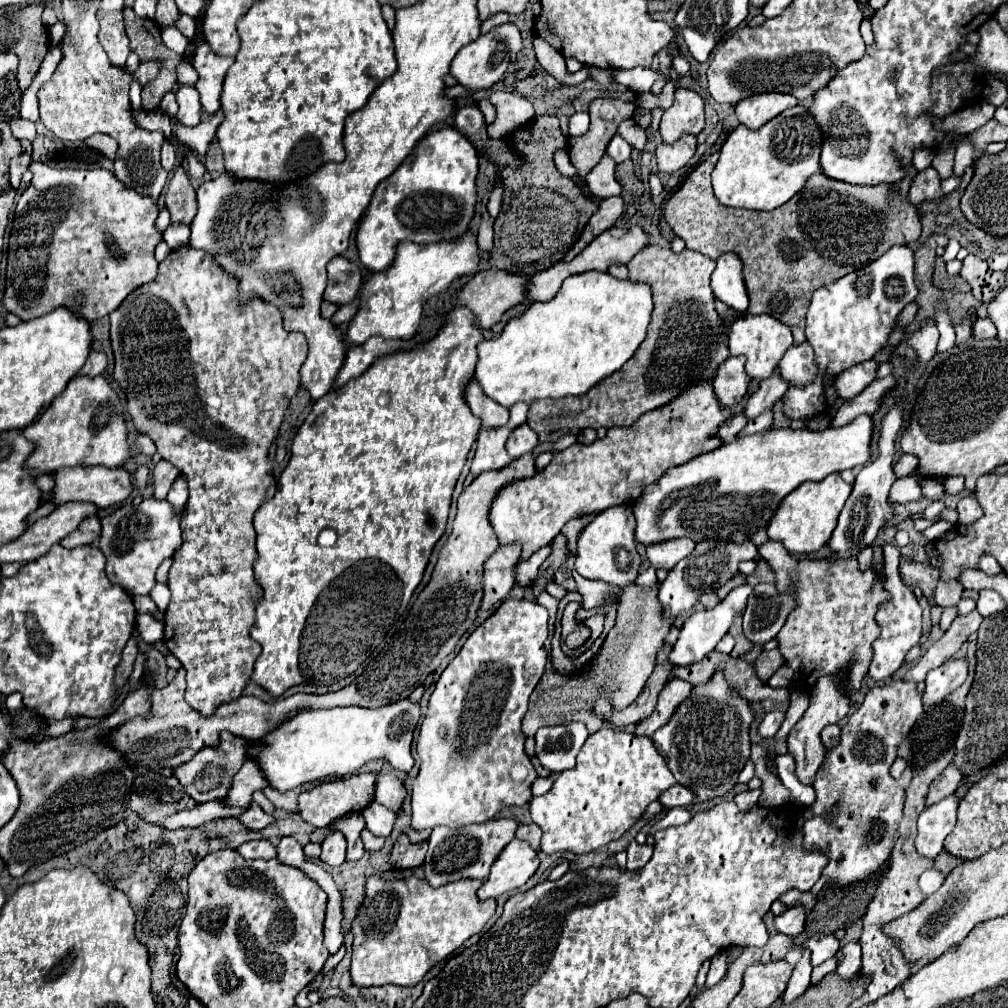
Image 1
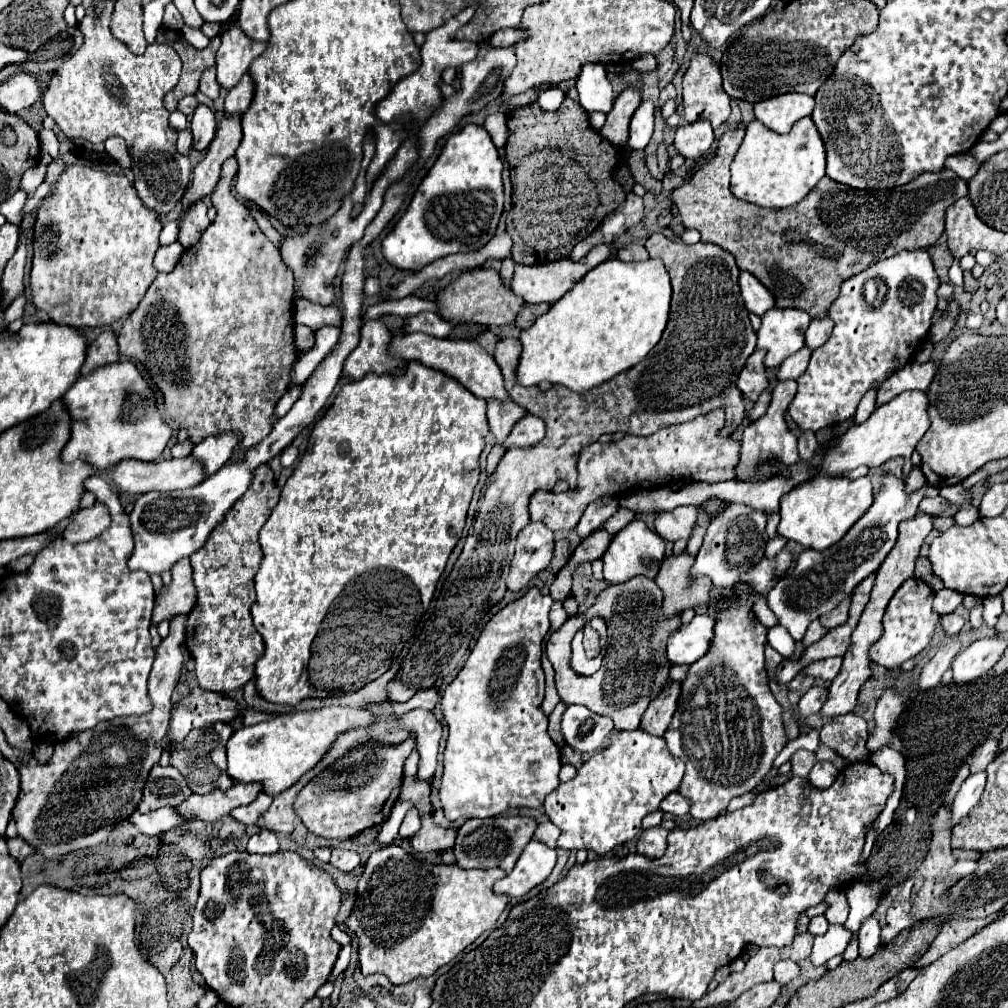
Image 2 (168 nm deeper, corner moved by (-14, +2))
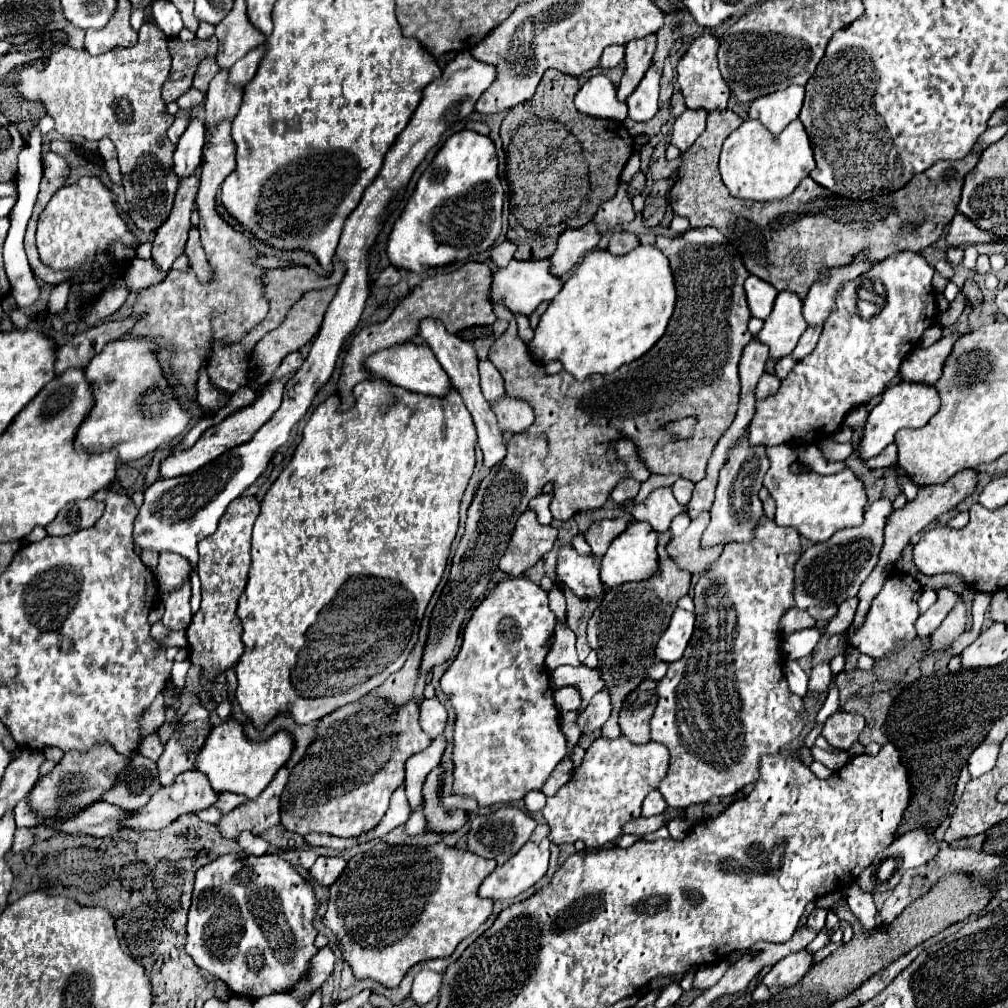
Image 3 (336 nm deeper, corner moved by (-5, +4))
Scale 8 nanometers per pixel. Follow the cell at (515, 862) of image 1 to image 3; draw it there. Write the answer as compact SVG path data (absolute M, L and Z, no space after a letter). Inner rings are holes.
M527 842L509 862L497 866L493 874L489 874L479 886L479 894L483 898L503 900L515 898L535 882L539 882L549 864L549 846Z

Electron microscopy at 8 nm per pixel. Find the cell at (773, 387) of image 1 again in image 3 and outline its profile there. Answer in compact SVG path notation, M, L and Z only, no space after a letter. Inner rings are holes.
M807 328L805 334L803 334L803 336L799 338L799 342L797 342L797 348L795 348L789 356L795 358L795 360L803 360L803 358L815 348L819 334L821 334L821 328Z

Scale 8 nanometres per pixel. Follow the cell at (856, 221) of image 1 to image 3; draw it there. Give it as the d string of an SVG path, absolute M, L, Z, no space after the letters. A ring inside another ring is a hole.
M725 110L707 116L705 132L683 154L679 180L669 192L673 214L685 216L693 228L713 226L729 242L737 240L737 250L747 272L769 282L777 292L797 292L805 300L809 288L825 278L827 270L843 268L855 256L867 252L867 260L883 260L891 254L911 250L921 252L931 246L957 212L963 178L975 168L979 156L965 156L957 162L941 162L913 176L907 186L897 190L897 202L887 196L875 200L849 200L805 178L793 196L765 204L747 202L729 194L719 178L719 152L725 138L743 120Z

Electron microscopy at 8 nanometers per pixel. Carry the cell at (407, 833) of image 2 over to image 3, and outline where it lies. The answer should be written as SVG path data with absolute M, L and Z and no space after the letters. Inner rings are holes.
M415 810L409 814L409 820L403 824L407 834L423 834L425 832L425 814L421 810Z

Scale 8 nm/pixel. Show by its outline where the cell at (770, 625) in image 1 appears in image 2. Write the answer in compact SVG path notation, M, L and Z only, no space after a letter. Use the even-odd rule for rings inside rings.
M890 474L884 476L882 484L884 486L874 496L874 504L870 506L870 510L846 532L842 542L836 542L834 546L830 546L830 550L804 550L798 556L792 574L784 576L774 586L774 590L770 590L768 606L780 618L780 626L788 628L790 636L796 642L804 638L806 628L812 620L820 618L822 614L836 608L842 600L852 596L854 588L878 570L898 538L898 524L916 516L918 504L924 496L938 496L940 492L932 486L922 486L922 490L918 490L916 494L906 494L904 482Z

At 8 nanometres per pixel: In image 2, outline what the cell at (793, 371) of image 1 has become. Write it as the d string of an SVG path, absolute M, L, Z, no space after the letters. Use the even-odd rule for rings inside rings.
M824 316L824 318L812 318L810 328L806 330L806 346L812 348L812 350L820 348L830 338L832 326L834 326L834 322L830 322L828 316Z

